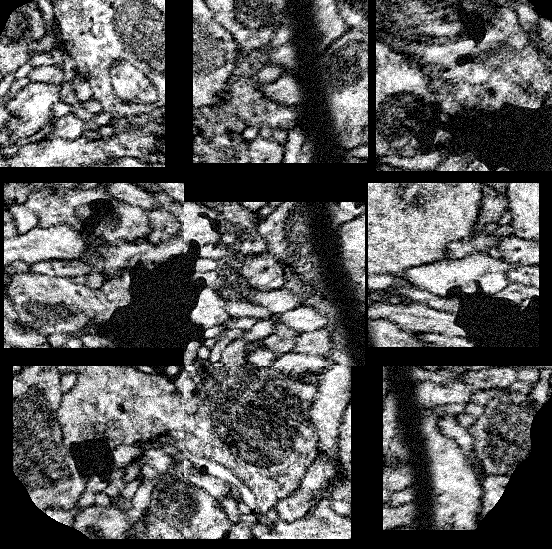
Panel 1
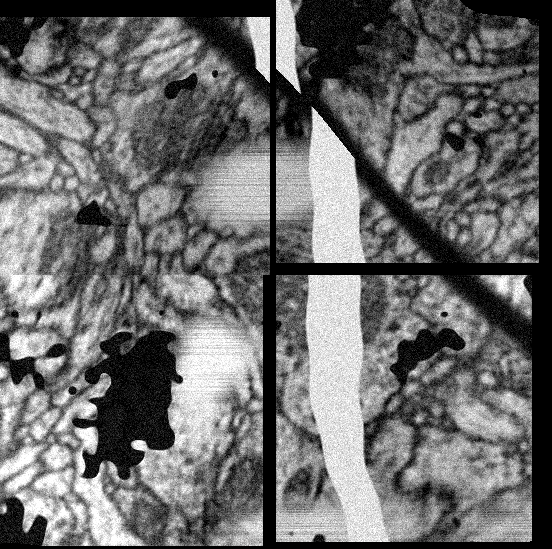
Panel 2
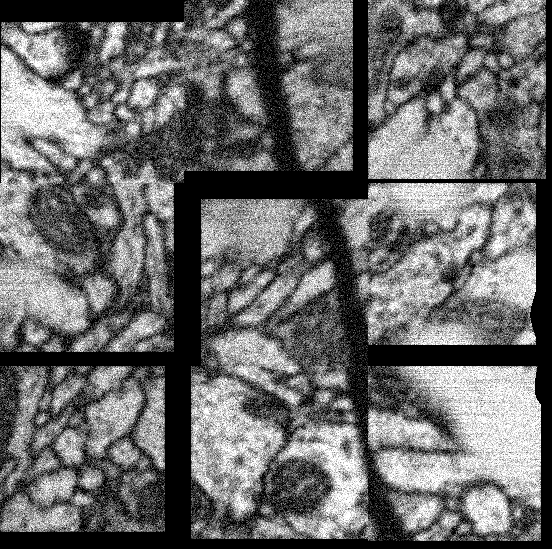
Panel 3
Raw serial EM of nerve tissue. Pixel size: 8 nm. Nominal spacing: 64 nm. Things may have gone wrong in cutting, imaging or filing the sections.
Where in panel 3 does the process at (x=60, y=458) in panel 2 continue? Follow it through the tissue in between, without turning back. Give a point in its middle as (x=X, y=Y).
(x=71, y=443)

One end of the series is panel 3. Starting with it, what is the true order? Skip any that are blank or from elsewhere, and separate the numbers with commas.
3, 2, 1

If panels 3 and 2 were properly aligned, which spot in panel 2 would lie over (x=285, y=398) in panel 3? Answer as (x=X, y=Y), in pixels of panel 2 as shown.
(x=244, y=383)

